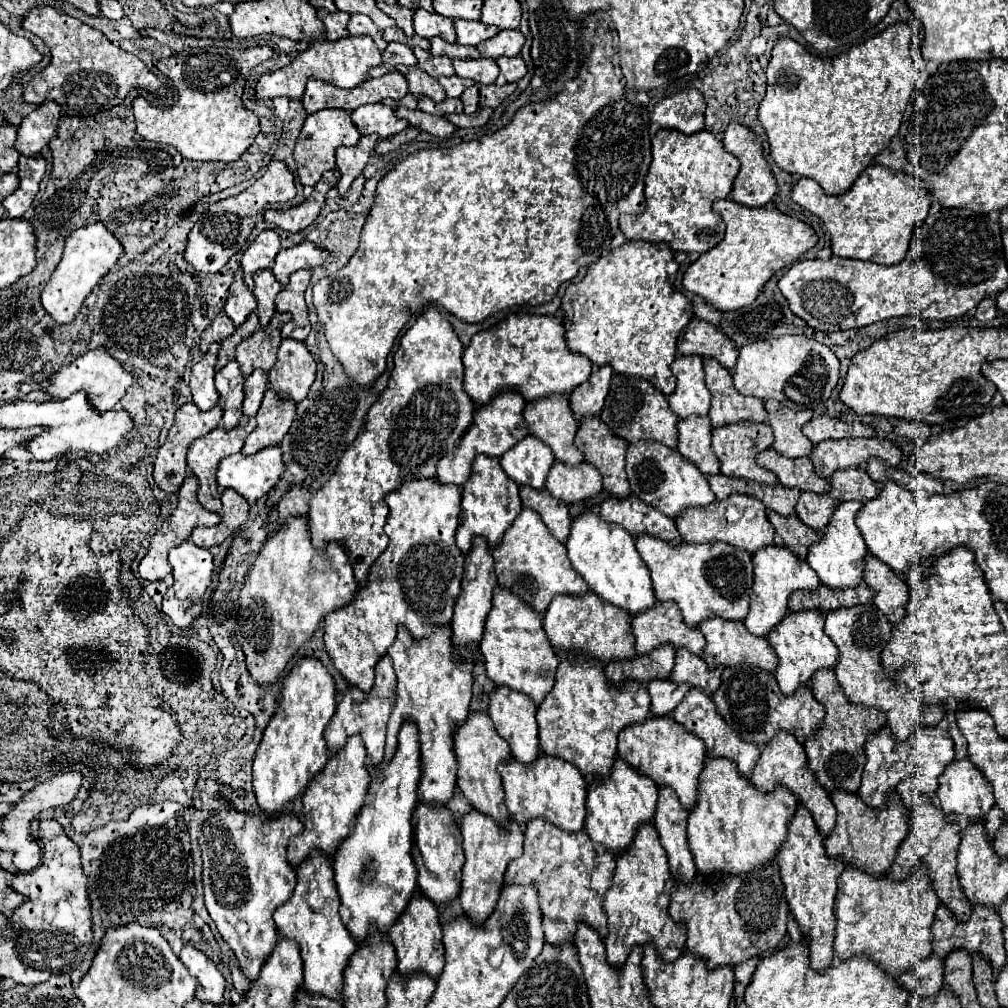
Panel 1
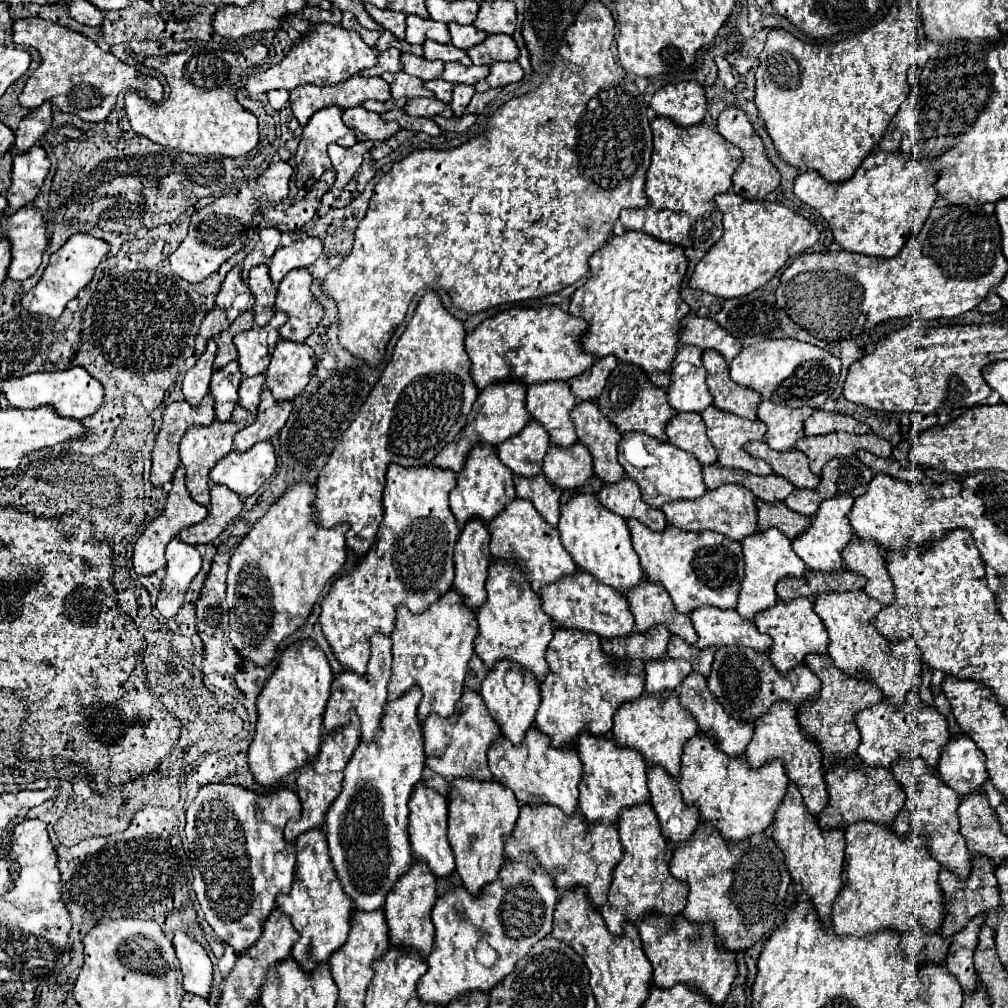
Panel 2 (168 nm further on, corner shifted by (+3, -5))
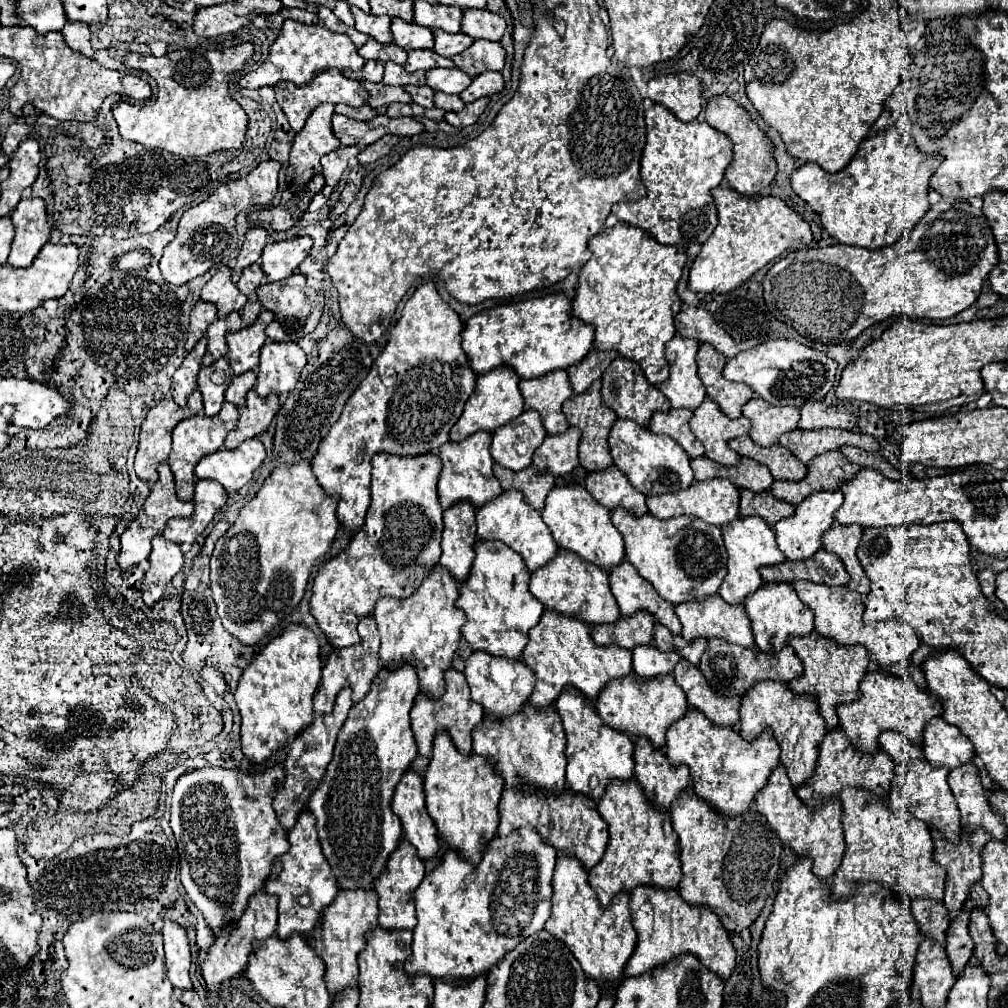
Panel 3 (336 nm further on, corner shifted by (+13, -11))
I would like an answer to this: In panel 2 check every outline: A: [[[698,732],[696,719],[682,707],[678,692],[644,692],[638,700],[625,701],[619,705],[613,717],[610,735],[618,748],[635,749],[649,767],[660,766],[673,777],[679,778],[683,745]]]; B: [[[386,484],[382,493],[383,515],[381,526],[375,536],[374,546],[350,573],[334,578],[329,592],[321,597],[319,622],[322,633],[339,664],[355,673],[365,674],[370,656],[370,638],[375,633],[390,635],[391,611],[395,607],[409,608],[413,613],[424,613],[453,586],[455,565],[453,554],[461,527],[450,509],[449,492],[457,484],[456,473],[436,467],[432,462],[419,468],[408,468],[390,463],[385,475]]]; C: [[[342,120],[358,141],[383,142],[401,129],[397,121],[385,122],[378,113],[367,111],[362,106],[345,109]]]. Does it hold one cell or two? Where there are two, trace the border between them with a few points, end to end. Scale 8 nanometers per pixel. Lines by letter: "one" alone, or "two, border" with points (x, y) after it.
A: one
B: one
C: one

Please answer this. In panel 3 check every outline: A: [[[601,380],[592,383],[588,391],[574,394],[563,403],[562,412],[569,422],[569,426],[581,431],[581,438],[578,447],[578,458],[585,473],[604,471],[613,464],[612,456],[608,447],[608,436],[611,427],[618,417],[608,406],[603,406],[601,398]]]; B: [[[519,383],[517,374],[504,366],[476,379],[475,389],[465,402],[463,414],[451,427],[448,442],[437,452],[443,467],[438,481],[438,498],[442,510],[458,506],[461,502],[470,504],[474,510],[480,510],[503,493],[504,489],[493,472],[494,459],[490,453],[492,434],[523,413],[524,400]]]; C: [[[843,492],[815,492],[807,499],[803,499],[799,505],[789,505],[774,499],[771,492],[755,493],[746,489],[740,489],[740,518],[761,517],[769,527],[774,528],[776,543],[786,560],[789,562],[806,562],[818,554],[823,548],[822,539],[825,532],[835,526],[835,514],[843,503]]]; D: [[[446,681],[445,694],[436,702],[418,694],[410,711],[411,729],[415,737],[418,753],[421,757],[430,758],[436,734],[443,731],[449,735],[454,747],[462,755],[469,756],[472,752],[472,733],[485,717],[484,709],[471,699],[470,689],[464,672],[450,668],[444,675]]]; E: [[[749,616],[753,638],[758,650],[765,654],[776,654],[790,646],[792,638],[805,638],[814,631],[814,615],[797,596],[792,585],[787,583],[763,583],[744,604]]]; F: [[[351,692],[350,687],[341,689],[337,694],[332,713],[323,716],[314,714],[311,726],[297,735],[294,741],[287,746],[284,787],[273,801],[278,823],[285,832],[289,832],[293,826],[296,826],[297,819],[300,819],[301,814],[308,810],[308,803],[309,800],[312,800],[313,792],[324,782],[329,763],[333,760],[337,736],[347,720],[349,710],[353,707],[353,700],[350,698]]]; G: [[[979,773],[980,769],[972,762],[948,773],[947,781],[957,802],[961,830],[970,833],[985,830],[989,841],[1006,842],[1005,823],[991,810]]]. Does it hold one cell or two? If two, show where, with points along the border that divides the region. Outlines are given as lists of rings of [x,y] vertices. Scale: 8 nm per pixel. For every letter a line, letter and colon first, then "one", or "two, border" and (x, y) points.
A: one
B: two, border (491, 434), (482, 429), (473, 432), (458, 442), (448, 442)
C: two, border (795, 506), (792, 515), (783, 518), (774, 528)
D: one
E: one
F: one
G: one

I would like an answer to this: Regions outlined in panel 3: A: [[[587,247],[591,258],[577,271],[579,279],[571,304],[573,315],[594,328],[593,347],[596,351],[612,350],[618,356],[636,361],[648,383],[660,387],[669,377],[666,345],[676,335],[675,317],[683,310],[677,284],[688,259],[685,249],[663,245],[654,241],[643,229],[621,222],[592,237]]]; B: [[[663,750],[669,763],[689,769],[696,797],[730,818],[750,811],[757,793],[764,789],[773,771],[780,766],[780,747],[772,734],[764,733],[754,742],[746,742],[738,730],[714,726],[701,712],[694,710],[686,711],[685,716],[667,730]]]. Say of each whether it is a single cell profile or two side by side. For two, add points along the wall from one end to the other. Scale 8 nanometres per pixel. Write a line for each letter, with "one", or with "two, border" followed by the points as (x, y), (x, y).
A: one
B: one

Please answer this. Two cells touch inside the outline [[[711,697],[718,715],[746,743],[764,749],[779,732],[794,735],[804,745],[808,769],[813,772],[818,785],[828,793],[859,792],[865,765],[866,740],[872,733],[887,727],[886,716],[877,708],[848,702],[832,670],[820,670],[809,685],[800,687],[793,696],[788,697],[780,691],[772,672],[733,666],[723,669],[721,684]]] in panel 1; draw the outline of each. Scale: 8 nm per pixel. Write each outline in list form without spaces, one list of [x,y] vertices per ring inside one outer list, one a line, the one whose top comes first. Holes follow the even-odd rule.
[[[733,666],[723,669],[721,684],[711,697],[718,715],[739,733],[741,740],[760,749],[764,749],[782,731],[804,743],[806,739],[814,737],[824,724],[825,709],[814,699],[809,685],[800,687],[793,696],[784,696],[774,674],[761,668]]]
[[[820,670],[814,675],[809,684],[814,699],[825,709],[822,728],[814,737],[803,743],[808,769],[813,772],[819,786],[828,793],[834,791],[857,794],[861,786],[861,776],[865,765],[865,744],[872,733],[887,727],[886,716],[877,708],[854,705],[848,702],[841,692],[835,671]]]

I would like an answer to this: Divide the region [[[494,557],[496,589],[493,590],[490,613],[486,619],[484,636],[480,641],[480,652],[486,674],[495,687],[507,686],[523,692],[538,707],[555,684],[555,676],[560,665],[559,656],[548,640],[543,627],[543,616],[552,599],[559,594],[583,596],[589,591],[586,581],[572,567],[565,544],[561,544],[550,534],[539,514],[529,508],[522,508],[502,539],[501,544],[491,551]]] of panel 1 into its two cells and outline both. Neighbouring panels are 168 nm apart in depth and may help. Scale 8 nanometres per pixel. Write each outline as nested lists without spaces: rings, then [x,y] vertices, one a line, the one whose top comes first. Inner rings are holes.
[[[522,508],[502,539],[491,551],[494,557],[497,585],[519,596],[530,609],[544,616],[552,599],[559,594],[583,596],[589,591],[586,581],[572,567],[565,544],[550,534],[539,514]]]
[[[498,585],[493,590],[480,652],[486,674],[495,687],[507,686],[523,692],[537,707],[554,687],[560,659],[544,631],[543,616],[530,609],[519,596]]]

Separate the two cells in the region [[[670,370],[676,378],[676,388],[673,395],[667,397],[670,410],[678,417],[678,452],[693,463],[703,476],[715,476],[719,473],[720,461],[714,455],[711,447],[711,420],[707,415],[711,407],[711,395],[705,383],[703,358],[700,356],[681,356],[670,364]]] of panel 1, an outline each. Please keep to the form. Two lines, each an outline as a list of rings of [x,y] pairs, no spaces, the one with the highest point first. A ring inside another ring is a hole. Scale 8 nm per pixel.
[[[677,355],[670,370],[676,378],[676,388],[667,399],[675,417],[684,420],[692,415],[707,416],[711,395],[706,388],[703,358]]]
[[[692,415],[677,422],[678,452],[693,463],[703,476],[719,473],[720,461],[711,447],[711,420],[707,416]]]

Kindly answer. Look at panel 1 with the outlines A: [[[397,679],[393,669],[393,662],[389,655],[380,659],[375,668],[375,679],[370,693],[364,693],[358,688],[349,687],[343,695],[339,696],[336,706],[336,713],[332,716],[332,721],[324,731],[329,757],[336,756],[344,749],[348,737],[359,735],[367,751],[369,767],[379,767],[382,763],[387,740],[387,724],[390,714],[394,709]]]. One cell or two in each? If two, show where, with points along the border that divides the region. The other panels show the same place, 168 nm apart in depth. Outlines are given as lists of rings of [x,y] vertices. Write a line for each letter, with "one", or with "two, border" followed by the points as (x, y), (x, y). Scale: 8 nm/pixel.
A: one

